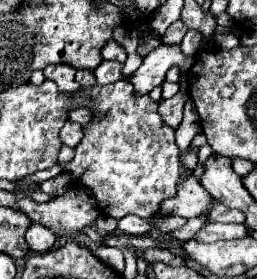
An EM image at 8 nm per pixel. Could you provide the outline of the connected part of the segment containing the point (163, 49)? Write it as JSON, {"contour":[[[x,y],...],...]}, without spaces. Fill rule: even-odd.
{"contour":[[[160,42],[156,50],[144,56],[142,66],[132,74],[130,82],[134,84],[134,90],[138,94],[148,94],[154,86],[164,82],[164,76],[172,66],[178,66],[182,72],[188,72],[192,64],[194,64],[194,56],[186,56],[180,44]]]}

